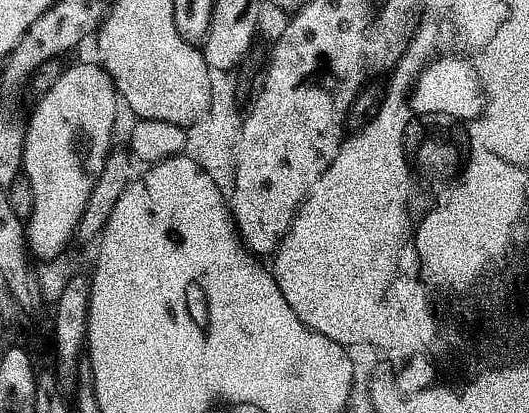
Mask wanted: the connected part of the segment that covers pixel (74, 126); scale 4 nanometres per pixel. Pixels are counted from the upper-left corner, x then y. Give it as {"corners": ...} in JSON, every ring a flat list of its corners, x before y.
{"corners":[[99,65,76,66,65,69,62,80,39,99,36,111,26,122,28,135,24,141,24,173,34,188,36,207,32,214,52,214,52,226,68,226,68,230,80,227,86,204,90,204,90,192,98,184,108,163,108,155,114,149,112,133,116,130,116,117,122,111,122,102,116,92,112,77]]}

